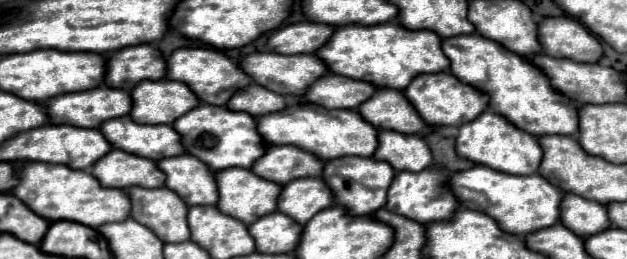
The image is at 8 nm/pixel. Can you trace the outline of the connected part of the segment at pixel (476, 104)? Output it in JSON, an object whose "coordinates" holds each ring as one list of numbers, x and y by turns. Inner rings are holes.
{"coordinates":[[442,71,436,75,418,75,404,89,404,95,428,125,460,127,462,123,470,123,470,119,478,119,478,115,482,115,482,111,488,109,486,95,482,95,482,91,474,91,474,87,470,87,468,83,462,83,460,79,454,79,450,71]]}

